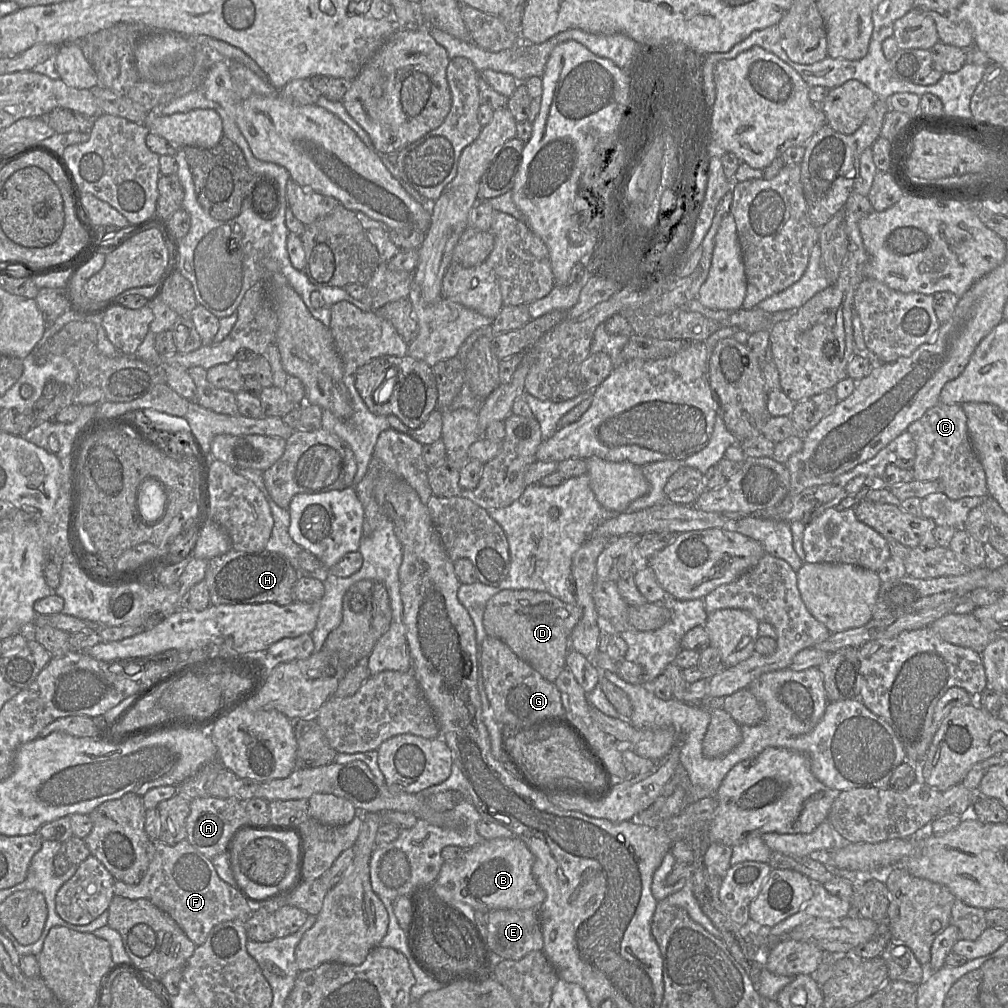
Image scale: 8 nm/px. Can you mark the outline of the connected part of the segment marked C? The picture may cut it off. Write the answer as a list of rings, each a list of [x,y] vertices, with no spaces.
[[[939,402],[911,423],[906,431],[911,434],[916,445],[915,461],[911,468],[914,480],[939,481],[942,492],[951,500],[988,496],[986,475],[972,447],[967,418],[961,405]]]

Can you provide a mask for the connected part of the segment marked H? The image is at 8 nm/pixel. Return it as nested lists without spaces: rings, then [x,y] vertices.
[[[230,550],[208,561],[205,581],[209,589],[210,604],[275,603],[285,606],[293,603],[293,589],[299,574],[289,560],[276,552]]]

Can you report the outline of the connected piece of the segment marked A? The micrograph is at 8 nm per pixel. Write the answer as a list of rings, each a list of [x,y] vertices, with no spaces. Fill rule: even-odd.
[[[213,796],[195,798],[190,801],[190,812],[186,819],[186,840],[208,859],[227,852],[227,842],[237,826],[247,820],[244,802],[233,798]]]

